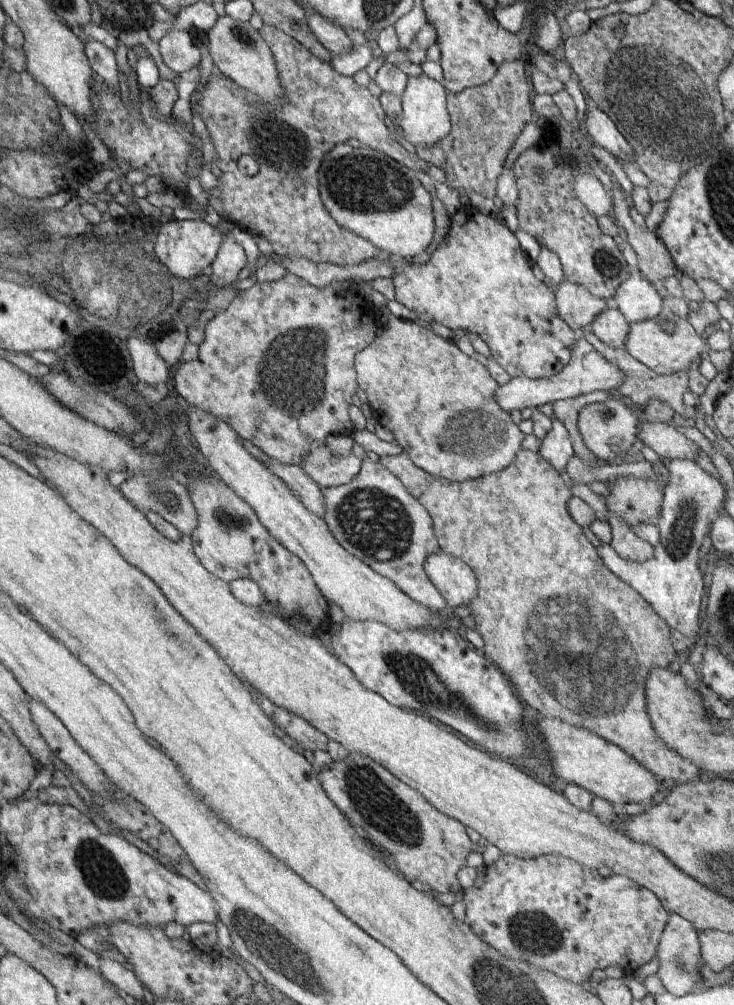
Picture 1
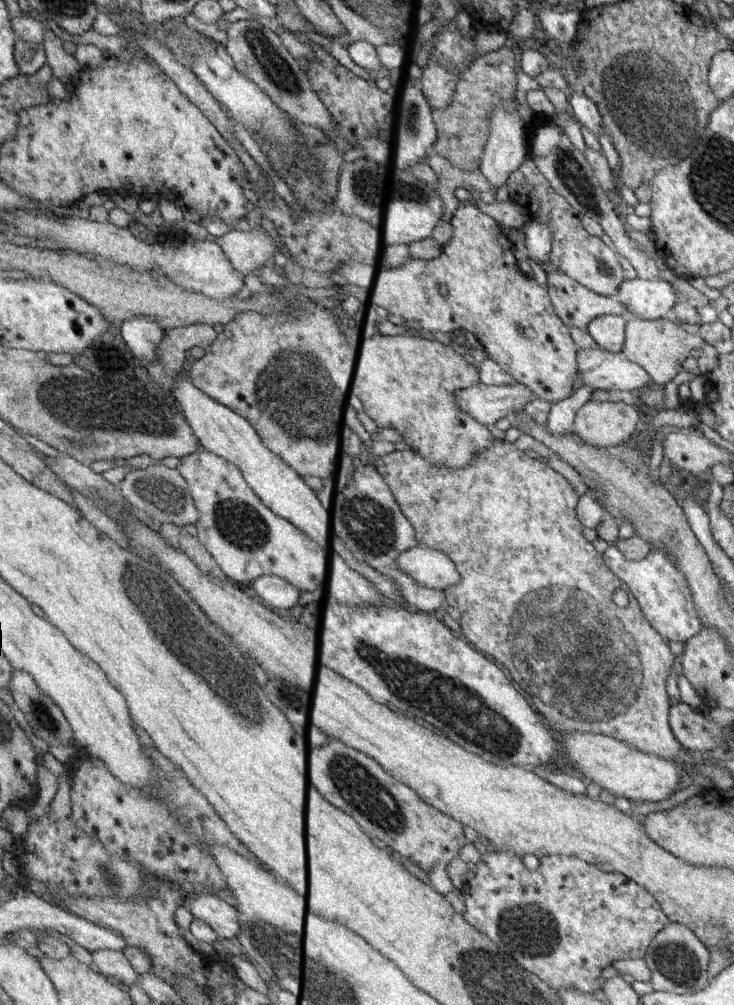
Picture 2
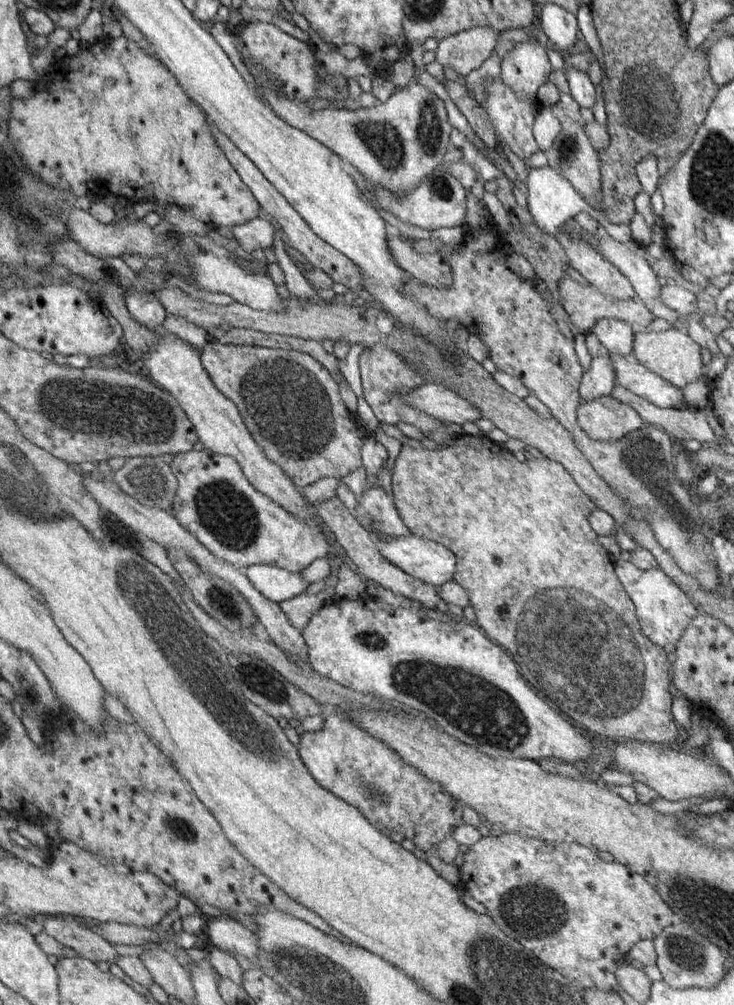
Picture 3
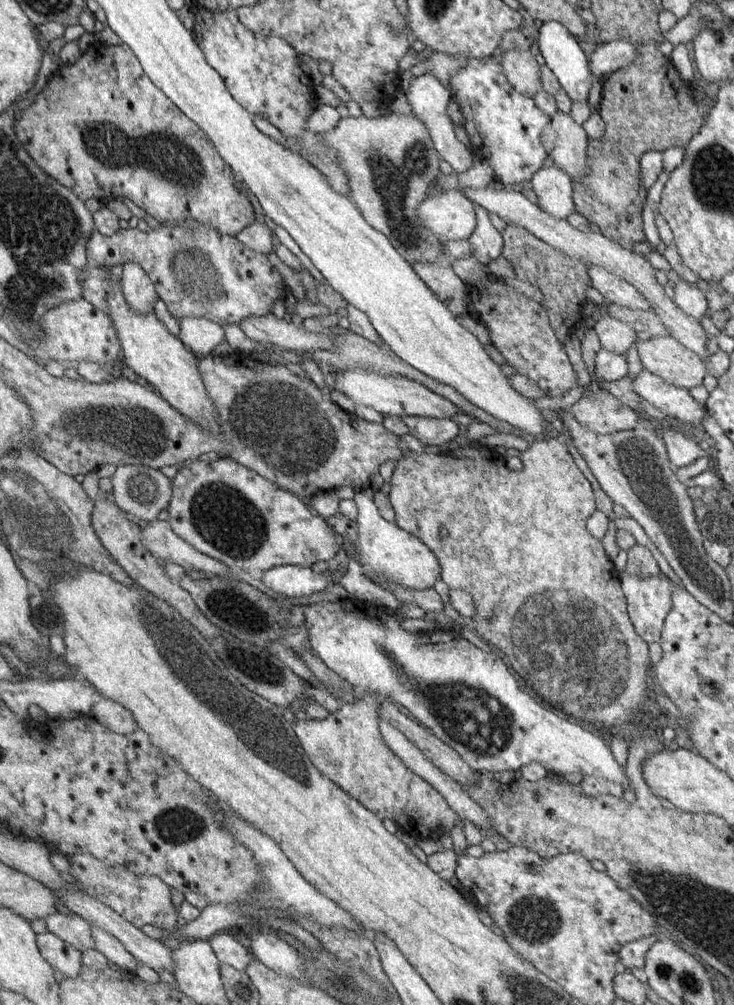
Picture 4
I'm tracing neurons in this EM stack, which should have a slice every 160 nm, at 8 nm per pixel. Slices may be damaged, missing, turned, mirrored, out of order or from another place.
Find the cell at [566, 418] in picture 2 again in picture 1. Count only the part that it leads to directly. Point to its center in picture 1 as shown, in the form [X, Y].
[557, 450]

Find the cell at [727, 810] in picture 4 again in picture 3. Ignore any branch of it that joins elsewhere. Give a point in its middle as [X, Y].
[675, 776]

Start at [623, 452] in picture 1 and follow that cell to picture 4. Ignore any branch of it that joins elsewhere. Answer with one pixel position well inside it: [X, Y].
[604, 415]

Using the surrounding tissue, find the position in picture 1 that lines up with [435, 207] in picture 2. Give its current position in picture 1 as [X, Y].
[447, 208]

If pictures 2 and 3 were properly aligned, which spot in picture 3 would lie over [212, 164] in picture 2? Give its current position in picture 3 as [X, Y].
[203, 159]

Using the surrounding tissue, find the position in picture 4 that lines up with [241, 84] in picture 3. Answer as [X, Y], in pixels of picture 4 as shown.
[226, 89]

